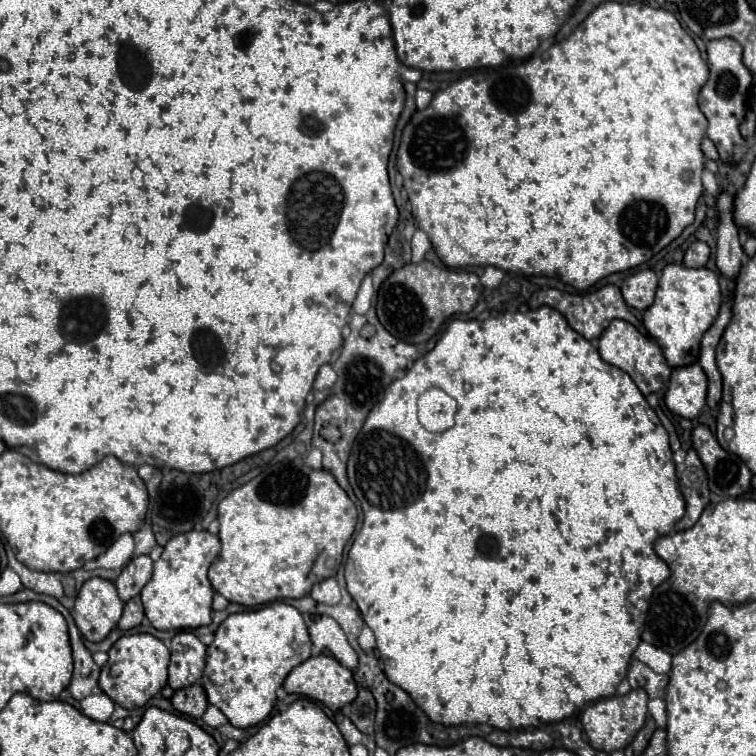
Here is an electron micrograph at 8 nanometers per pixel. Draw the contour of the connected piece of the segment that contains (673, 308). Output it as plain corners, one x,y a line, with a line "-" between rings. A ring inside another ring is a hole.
671,263
661,273
655,301
645,311
643,325
649,337
663,349
667,363
671,367
685,367
689,363
697,363
701,337
717,319
719,307
721,307
719,279
711,269
707,267
691,269
685,265

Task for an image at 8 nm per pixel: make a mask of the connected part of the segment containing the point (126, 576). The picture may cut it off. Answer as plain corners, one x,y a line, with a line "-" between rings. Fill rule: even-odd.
149,555
133,557
131,563
121,571
121,575
115,581
115,587
119,591
121,601
129,601
135,595
141,593
145,583
151,579
153,573
153,561

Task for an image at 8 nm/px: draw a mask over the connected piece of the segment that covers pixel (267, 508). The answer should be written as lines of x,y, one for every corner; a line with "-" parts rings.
301,459
273,469
271,473
261,473
243,487
231,491
219,503
217,513
221,525
221,553
209,567
209,581
227,601
245,607
257,607
281,599
299,599
307,595
315,583
333,575
333,569
327,569
325,561
329,557
341,561
341,553
357,525
357,507
337,485
335,477
325,469
311,469

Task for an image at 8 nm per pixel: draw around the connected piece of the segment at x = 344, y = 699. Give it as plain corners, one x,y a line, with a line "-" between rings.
317,655
309,657
305,663
297,665
285,679
283,683
287,693
297,693
297,695
307,695
315,701
321,701
327,705
331,711
339,711
343,705
351,703
357,697
357,683
353,679
353,671
343,667
335,657
329,655

